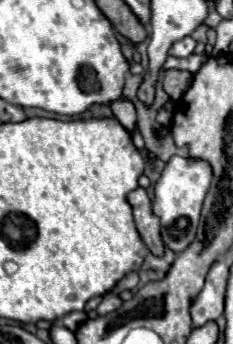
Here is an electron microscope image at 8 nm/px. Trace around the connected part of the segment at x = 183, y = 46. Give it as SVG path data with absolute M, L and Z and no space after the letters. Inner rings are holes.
M186 36L186 38L178 40L178 42L174 42L168 54L176 56L176 58L186 58L186 56L190 56L194 52L194 46L196 46L196 40L192 36Z

